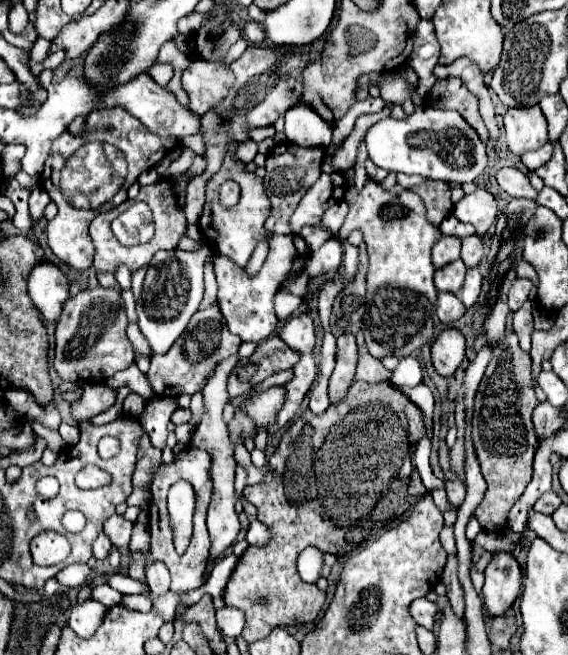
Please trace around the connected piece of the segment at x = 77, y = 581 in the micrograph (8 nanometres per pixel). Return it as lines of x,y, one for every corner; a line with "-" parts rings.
69,565
61,569
55,575
55,579
63,589
73,589
73,587
81,587
89,579
89,575
91,575
91,569
87,565

